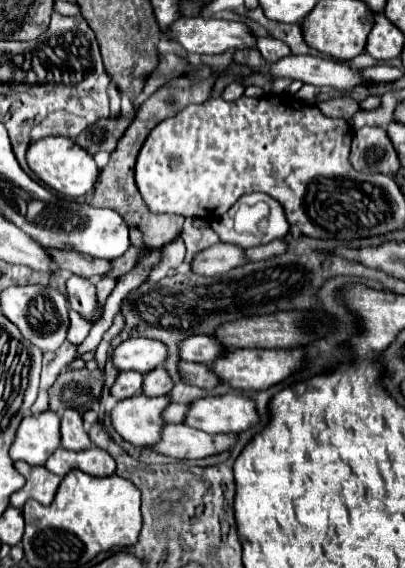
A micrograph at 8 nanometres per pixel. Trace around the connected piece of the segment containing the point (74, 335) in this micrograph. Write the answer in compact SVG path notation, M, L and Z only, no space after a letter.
M69 311L69 317L71 317L71 325L69 325L67 341L83 343L91 331L91 323L83 323L83 319L79 319L79 315L75 315L75 311Z

